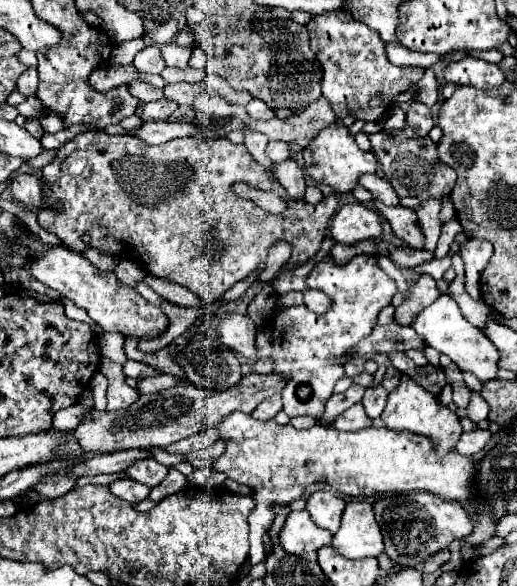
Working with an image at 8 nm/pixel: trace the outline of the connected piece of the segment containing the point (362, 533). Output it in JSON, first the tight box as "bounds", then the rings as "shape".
{"bounds":[332,502,384,558],"shape":[[[348,502],[342,514],[342,526],[334,534],[332,548],[344,558],[380,556],[384,552],[380,526],[374,520],[372,504]]]}

